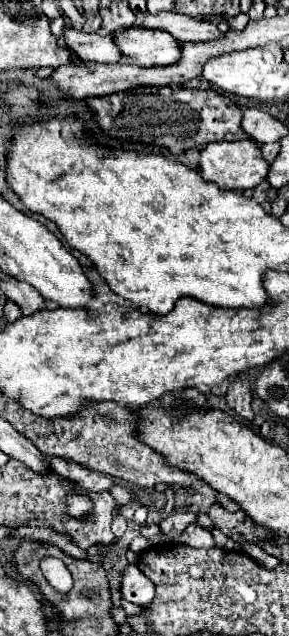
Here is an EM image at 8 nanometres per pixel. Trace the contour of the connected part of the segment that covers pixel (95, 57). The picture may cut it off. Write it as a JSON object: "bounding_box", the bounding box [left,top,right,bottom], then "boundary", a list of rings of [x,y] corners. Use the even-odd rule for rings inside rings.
{"bounding_box":[64,26,128,64],"boundary":[[[64,26],[66,44],[84,60],[84,62],[100,62],[100,64],[114,64],[114,62],[128,62],[126,56],[114,46],[110,36],[100,34],[86,34],[72,26]]]}

